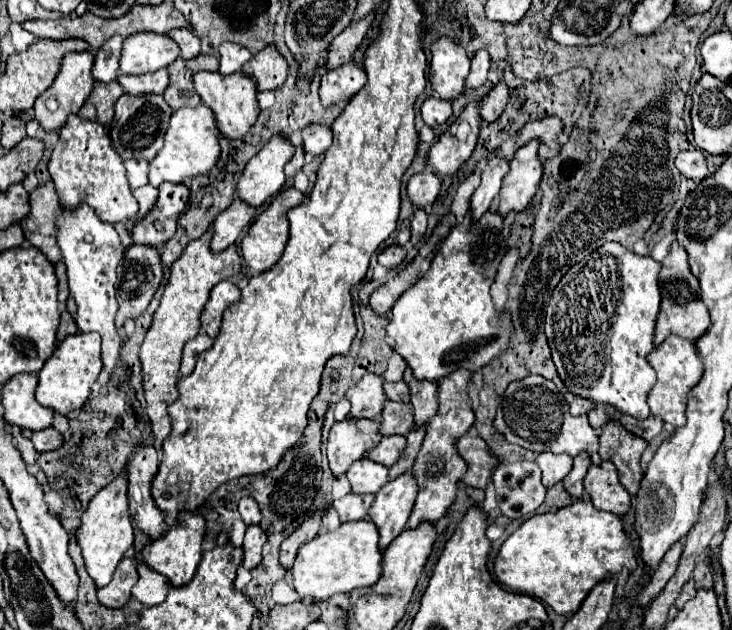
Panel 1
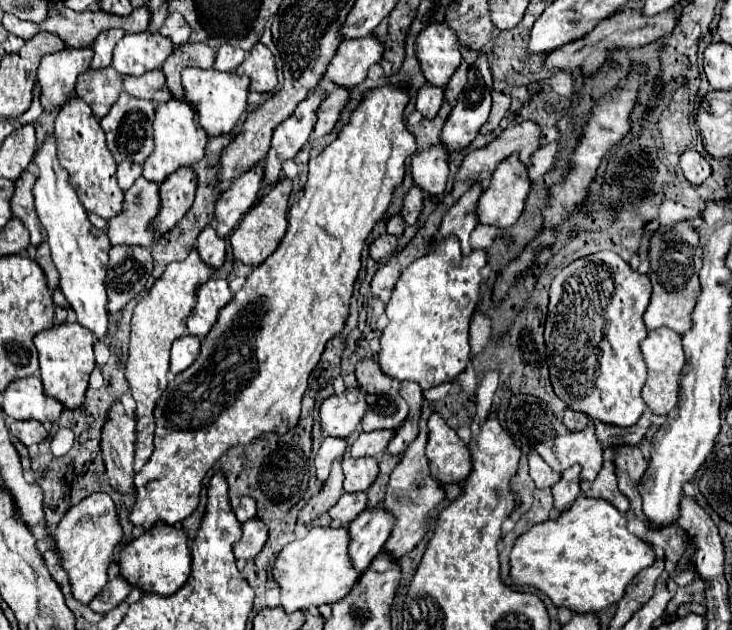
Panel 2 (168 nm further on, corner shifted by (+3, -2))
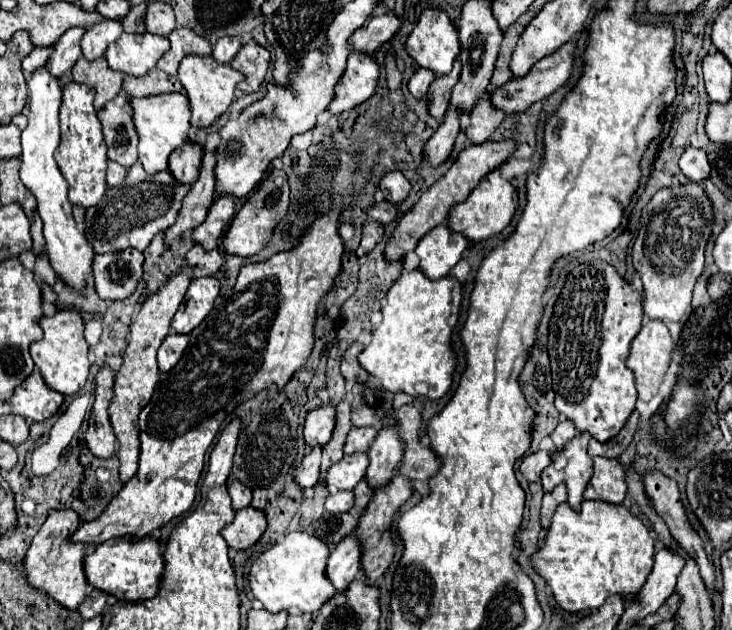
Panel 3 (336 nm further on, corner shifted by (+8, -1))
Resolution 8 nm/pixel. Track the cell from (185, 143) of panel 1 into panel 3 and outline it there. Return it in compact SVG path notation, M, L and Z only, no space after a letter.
M183 93L169 95L147 95L147 97L129 97L129 105L133 111L135 131L139 135L139 161L147 169L147 173L159 173L167 169L167 159L173 149L187 141L191 111L189 101Z

